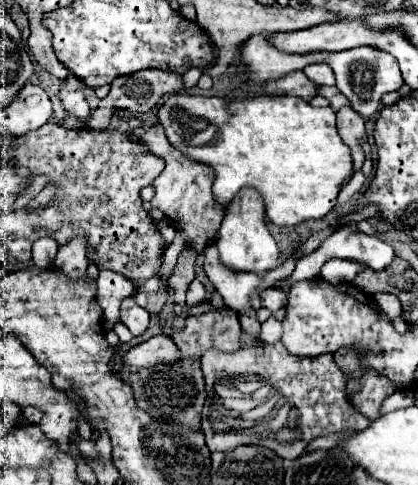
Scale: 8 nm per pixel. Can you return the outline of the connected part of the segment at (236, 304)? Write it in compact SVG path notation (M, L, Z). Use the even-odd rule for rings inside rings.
M211 244L207 246L207 256L203 264L209 280L215 284L217 292L223 296L227 308L241 314L247 306L253 304L253 296L261 290L263 278L253 272L233 272L219 262L217 248Z

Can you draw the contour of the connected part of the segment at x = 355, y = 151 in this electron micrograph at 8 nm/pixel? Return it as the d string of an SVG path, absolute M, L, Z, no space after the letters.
M341 108L337 112L337 132L341 140L351 148L353 172L359 172L363 166L363 158L365 158L365 150L363 150L365 120L351 108Z

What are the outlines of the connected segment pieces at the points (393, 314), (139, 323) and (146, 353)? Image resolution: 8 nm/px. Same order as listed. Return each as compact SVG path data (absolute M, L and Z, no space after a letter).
M377 292L373 294L375 302L379 304L379 308L389 316L389 318L397 318L401 316L401 302L395 294L383 294L383 292Z
M135 294L127 296L121 302L121 320L131 330L131 334L135 334L135 336L139 336L139 334L143 334L147 330L149 312L135 302Z
M153 336L137 346L131 346L125 354L123 354L123 366L155 366L155 364L173 364L179 360L179 350L175 346L175 342L165 336Z

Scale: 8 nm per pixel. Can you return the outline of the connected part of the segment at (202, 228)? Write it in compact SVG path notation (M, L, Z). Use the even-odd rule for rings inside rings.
M151 126L145 130L145 134L139 138L139 142L143 142L145 146L149 146L149 152L163 158L165 160L165 170L155 178L153 186L155 186L155 196L153 196L153 208L159 208L177 228L177 232L185 238L185 248L183 252L191 250L191 252L203 252L205 246L215 240L219 228L221 228L221 220L225 216L223 206L219 206L213 200L211 194L211 184L213 184L213 170L205 164L193 162L189 158L185 158L183 154L179 154L165 138L163 128Z

